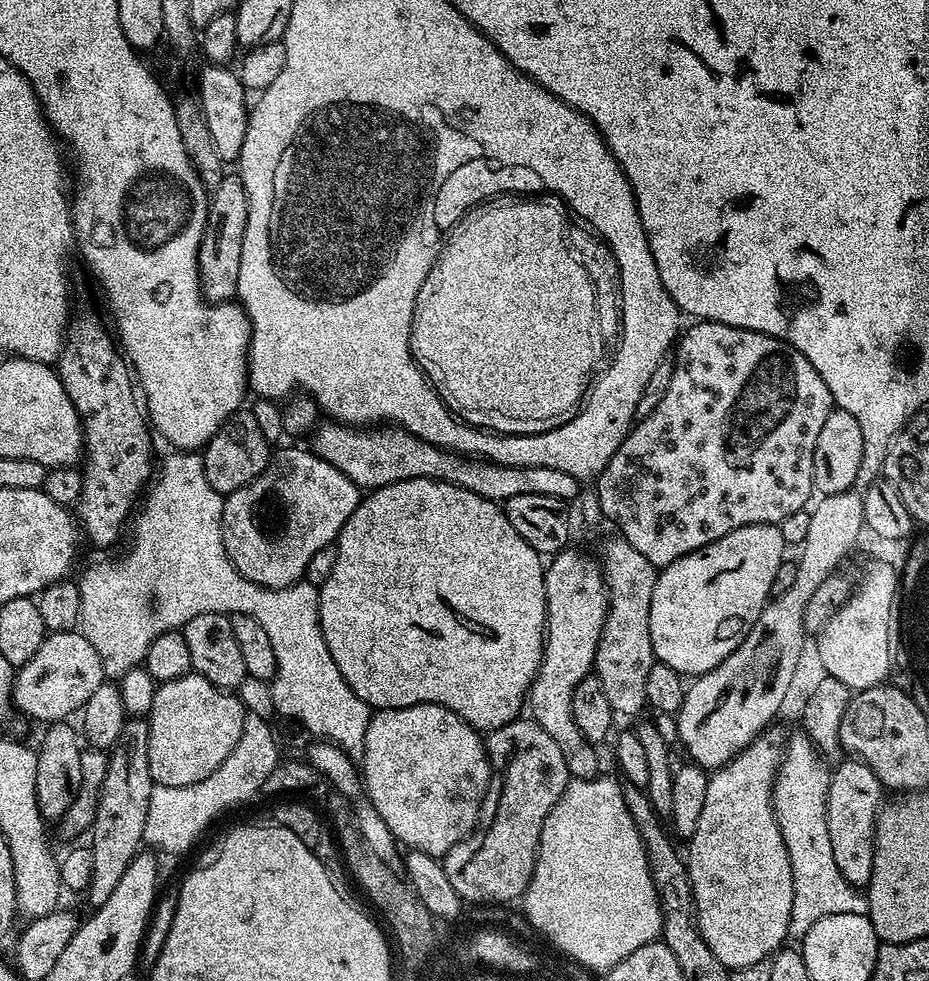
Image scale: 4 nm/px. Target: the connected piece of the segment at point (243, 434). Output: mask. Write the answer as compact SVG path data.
M241 410L221 426L217 432L208 439L202 449L204 457L204 484L213 493L227 494L246 486L262 470L266 470L270 459L270 443L262 434L257 419L251 410Z

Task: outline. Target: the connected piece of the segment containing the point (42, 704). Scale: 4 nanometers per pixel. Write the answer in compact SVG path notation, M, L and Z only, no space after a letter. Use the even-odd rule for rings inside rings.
M79 631L53 632L45 635L42 646L38 646L38 654L15 673L12 703L17 713L25 712L32 720L64 722L71 712L76 714L83 709L86 698L90 698L105 680L98 650L94 650Z

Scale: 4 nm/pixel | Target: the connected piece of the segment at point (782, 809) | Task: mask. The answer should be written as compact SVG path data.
M798 734L798 736L789 735L784 745L784 761L780 764L780 772L776 775L776 781L772 787L772 809L776 815L776 821L782 832L782 842L786 842L786 850L790 854L790 870L794 874L794 906L790 914L790 926L788 927L789 937L801 938L806 932L810 930L810 926L814 922L821 921L822 918L829 917L830 914L860 914L868 915L868 897L861 889L855 888L853 884L848 884L846 878L842 878L842 874L838 870L838 866L834 866L834 849L830 846L830 830L826 822L826 802L828 801L828 782L830 779L830 768L824 765L825 759L817 751L815 745L812 744L811 738L805 734Z

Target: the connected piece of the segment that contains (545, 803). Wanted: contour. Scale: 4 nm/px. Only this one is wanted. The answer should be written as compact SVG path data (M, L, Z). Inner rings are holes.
M531 718L511 720L506 726L498 726L493 732L487 733L486 747L488 759L492 761L492 780L484 795L480 816L476 819L475 829L442 857L442 863L446 878L450 878L450 886L454 886L461 901L508 904L511 900L519 901L528 889L536 865L542 822L546 822L546 814L554 810L554 802L562 798L570 777L566 758L562 758L558 742L554 742L554 738L550 738L550 734L546 734L546 730L542 730L542 726L538 726Z

